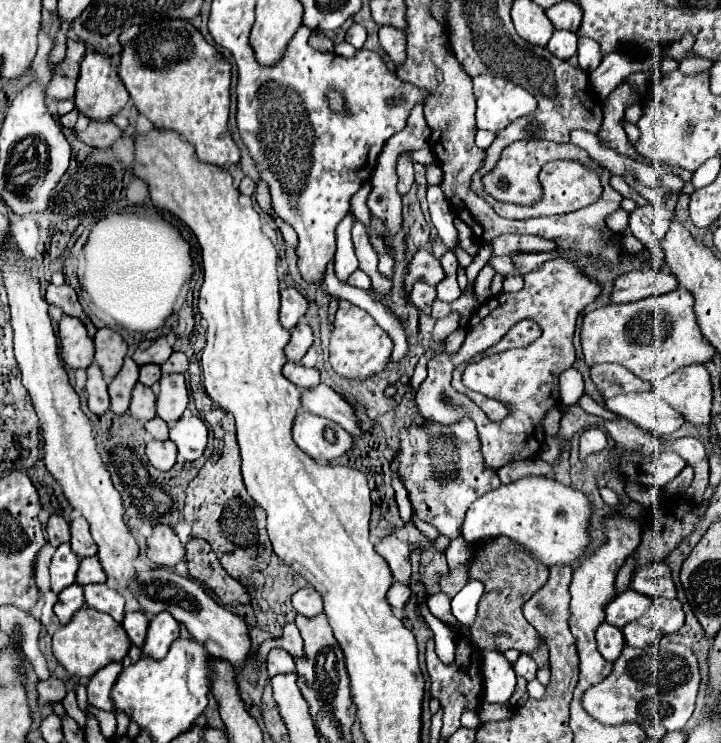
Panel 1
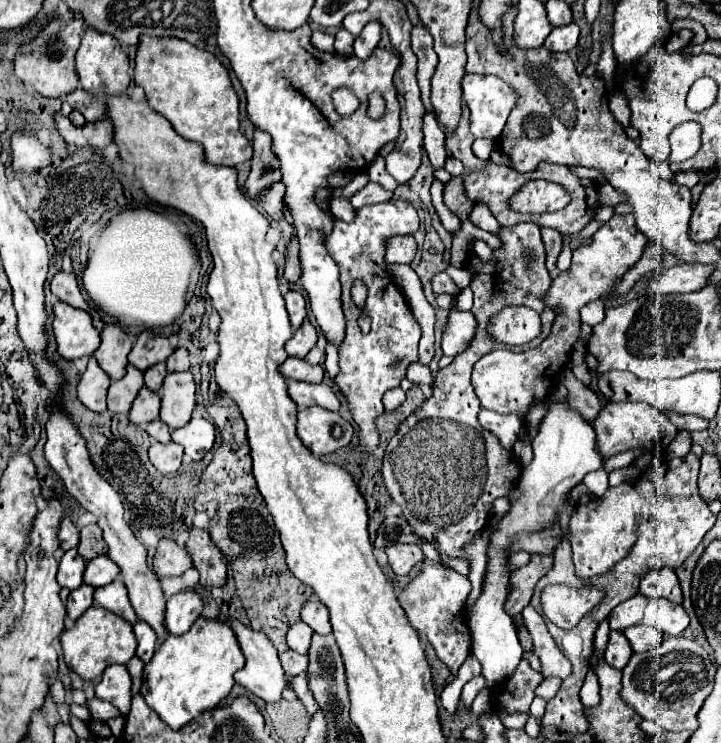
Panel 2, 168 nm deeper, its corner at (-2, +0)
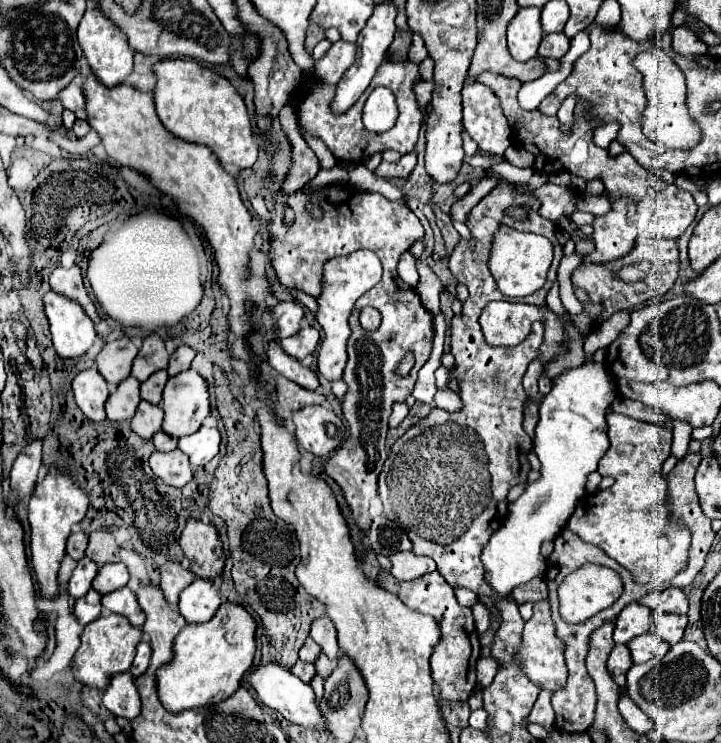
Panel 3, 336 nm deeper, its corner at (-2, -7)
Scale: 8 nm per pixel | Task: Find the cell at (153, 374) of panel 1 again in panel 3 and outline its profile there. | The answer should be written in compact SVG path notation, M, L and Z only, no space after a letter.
M167 370L155 372L151 378L147 378L141 384L141 398L151 402L151 404L161 404L161 394L163 394L163 388L165 388L167 380L169 380Z

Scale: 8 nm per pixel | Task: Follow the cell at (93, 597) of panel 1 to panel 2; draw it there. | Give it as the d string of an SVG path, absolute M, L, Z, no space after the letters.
M115 579L109 585L97 587L95 589L95 603L109 609L109 611L113 611L113 613L117 613L117 615L121 615L131 625L135 625L135 621L137 621L137 615L135 615L131 603L129 603L127 589L125 589L121 579Z

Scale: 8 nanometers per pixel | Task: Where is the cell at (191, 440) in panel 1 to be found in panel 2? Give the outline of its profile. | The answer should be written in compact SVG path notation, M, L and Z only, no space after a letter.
M193 417L185 427L173 429L171 437L175 443L185 447L187 457L191 457L193 461L201 461L215 443L215 427L203 417Z

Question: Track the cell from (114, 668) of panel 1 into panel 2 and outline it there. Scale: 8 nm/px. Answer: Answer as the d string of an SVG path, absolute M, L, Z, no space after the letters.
M111 665L103 671L101 683L95 687L95 695L113 703L123 715L131 707L131 677L125 665Z

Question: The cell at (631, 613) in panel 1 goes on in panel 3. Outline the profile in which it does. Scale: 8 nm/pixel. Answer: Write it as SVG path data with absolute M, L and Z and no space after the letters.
M629 604L621 610L621 614L615 620L613 640L619 644L627 644L631 638L645 634L649 630L651 622L651 610L647 610L641 604Z

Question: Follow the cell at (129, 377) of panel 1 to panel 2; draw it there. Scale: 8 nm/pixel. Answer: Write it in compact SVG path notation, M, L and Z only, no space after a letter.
M127 367L127 375L119 381L111 381L107 407L113 413L129 413L139 389L143 387L143 373L137 367Z

